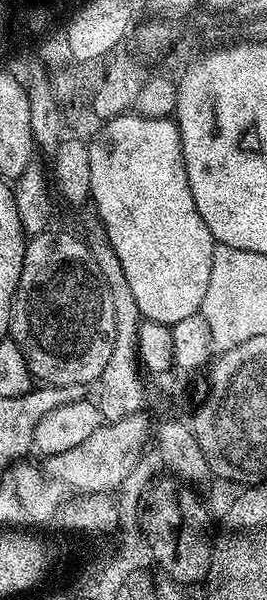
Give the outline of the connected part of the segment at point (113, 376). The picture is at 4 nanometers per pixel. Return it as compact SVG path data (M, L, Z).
M91 217L85 225L86 233L83 233L84 243L94 254L98 268L101 269L102 276L105 277L106 284L110 286L110 297L113 300L114 315L114 341L113 352L110 355L108 364L102 369L101 377L97 381L99 393L95 396L99 404L104 422L117 423L129 416L140 414L147 403L147 389L145 382L141 379L140 361L137 347L137 329L142 323L142 315L134 300L133 289L129 286L129 281L125 278L121 261L118 260L116 251L112 249L108 239L108 233L102 222L97 217Z

